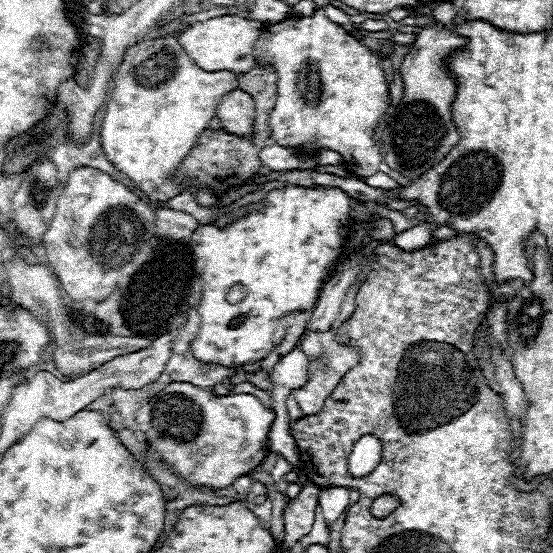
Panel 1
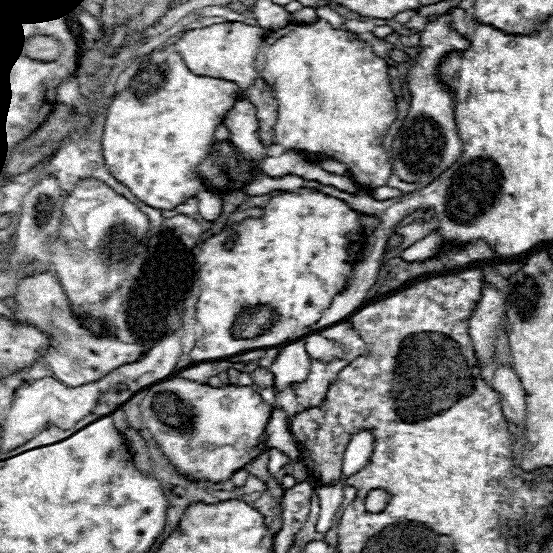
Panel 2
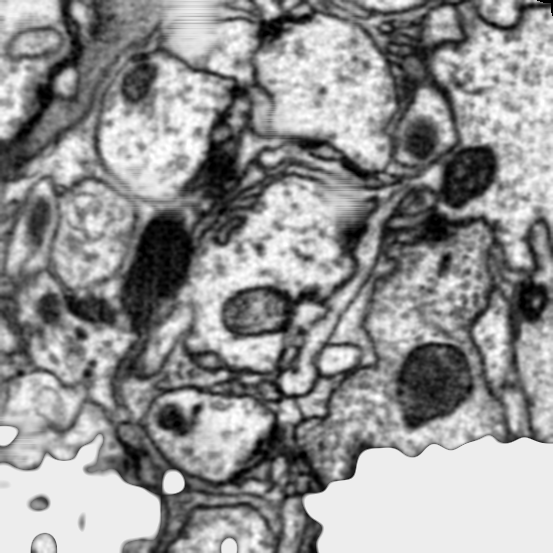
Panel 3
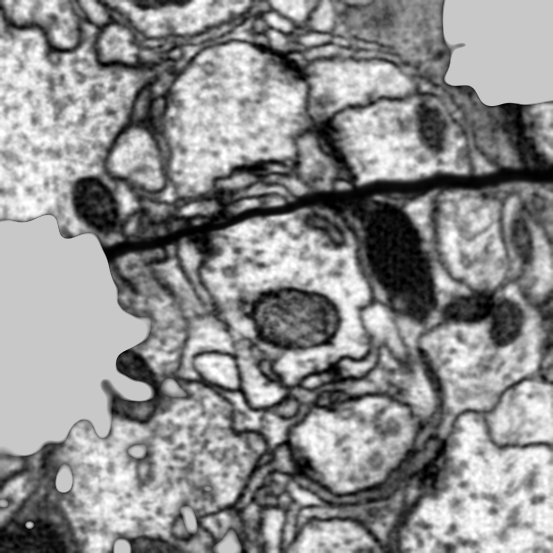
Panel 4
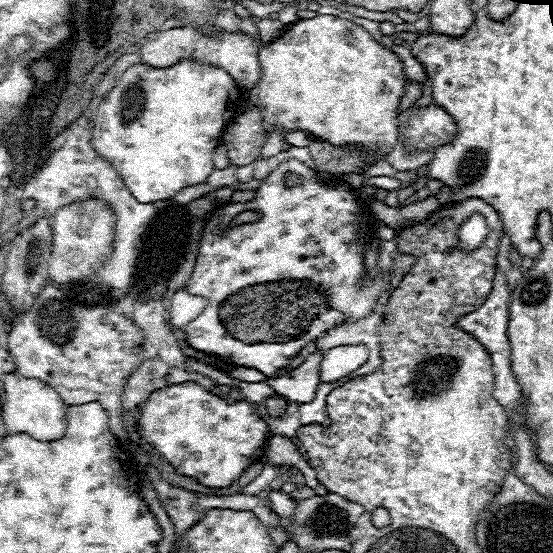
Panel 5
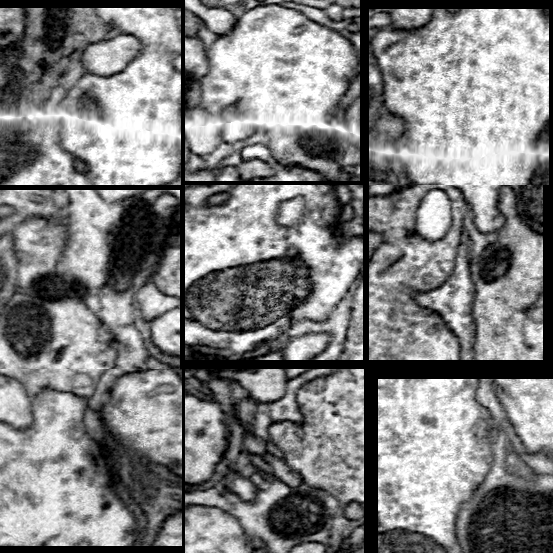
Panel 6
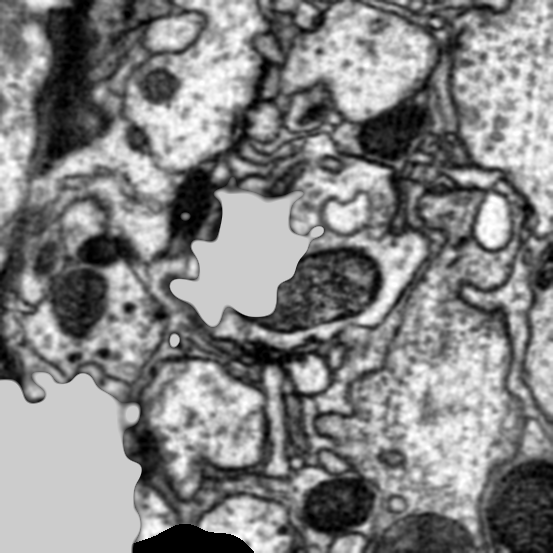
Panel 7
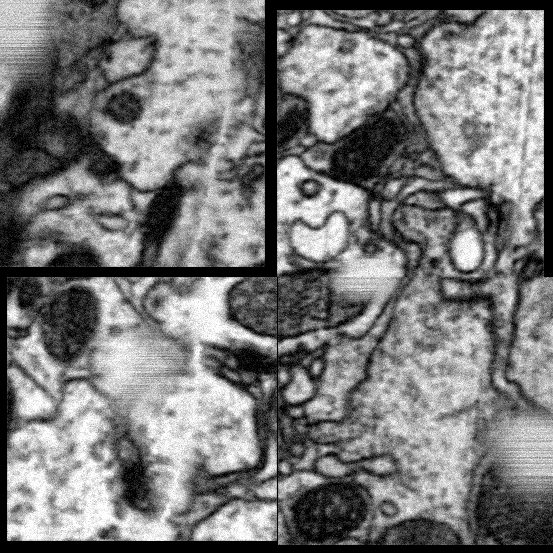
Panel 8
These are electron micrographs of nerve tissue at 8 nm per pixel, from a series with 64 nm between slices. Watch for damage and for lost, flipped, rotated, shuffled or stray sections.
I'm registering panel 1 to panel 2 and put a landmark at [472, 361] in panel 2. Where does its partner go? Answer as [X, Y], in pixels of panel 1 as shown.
[476, 371]

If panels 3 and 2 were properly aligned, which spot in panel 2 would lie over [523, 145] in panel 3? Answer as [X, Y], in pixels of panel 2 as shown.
[527, 154]

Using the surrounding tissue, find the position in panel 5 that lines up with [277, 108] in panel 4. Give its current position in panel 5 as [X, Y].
[287, 77]

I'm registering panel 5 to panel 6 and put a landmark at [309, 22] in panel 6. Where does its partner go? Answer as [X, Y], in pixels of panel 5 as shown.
[361, 35]

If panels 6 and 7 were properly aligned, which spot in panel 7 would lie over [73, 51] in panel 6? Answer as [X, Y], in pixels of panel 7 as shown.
[145, 22]

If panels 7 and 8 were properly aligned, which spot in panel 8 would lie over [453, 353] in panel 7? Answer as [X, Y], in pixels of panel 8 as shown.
[440, 354]

